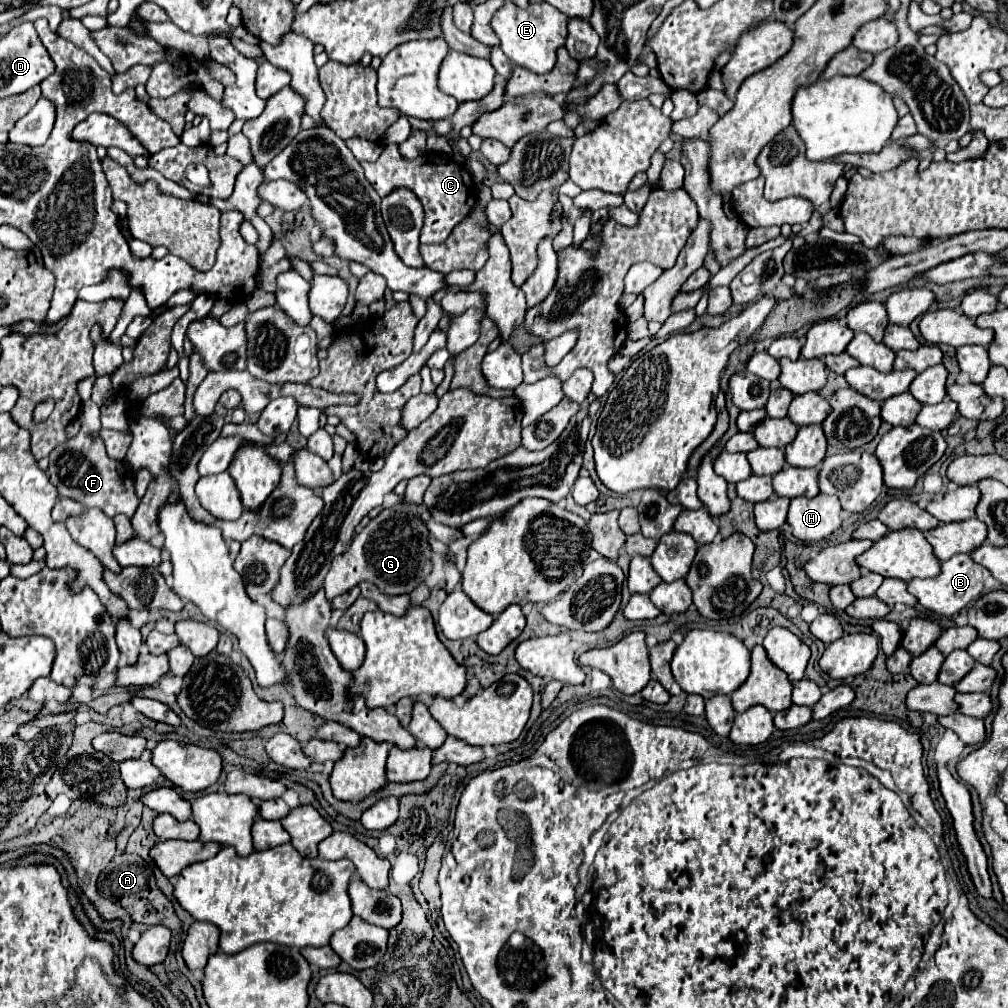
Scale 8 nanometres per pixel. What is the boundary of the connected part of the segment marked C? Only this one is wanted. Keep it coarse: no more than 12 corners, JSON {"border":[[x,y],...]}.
{"border":[[387,144],[361,162],[379,196],[421,200],[423,244],[447,240],[477,188],[465,166],[435,152],[405,160]]}

